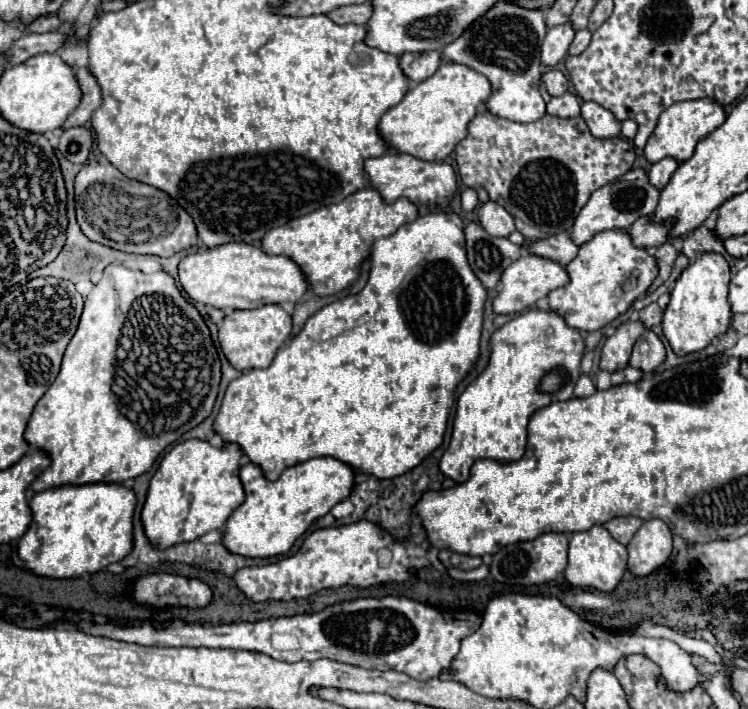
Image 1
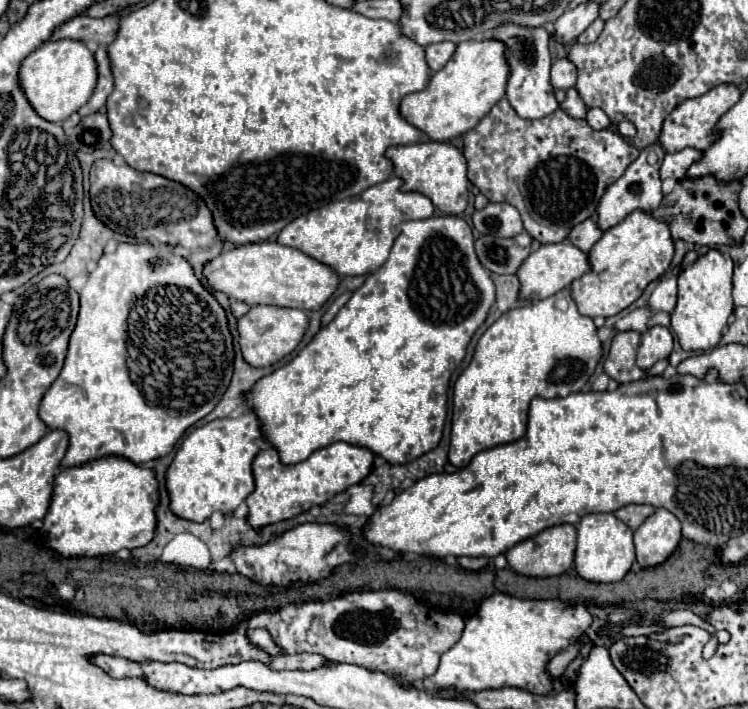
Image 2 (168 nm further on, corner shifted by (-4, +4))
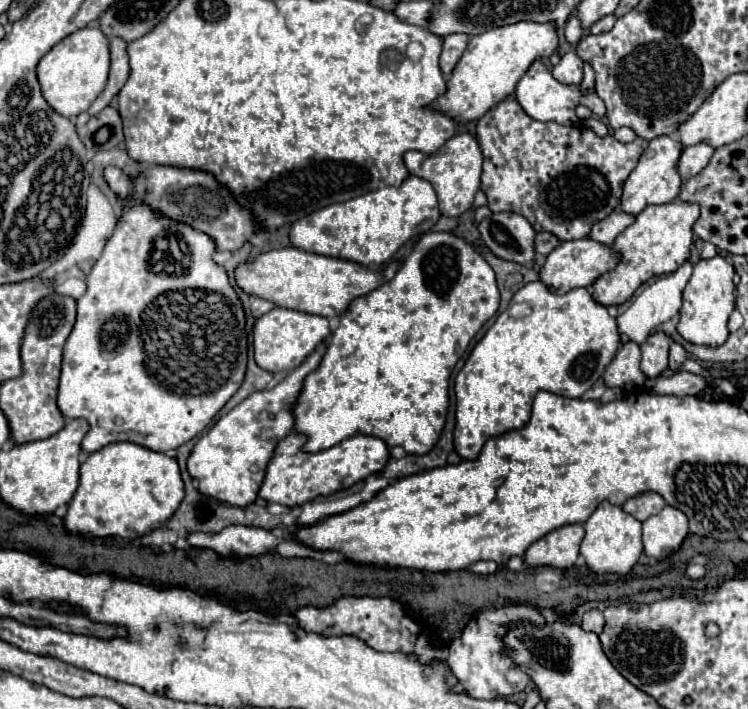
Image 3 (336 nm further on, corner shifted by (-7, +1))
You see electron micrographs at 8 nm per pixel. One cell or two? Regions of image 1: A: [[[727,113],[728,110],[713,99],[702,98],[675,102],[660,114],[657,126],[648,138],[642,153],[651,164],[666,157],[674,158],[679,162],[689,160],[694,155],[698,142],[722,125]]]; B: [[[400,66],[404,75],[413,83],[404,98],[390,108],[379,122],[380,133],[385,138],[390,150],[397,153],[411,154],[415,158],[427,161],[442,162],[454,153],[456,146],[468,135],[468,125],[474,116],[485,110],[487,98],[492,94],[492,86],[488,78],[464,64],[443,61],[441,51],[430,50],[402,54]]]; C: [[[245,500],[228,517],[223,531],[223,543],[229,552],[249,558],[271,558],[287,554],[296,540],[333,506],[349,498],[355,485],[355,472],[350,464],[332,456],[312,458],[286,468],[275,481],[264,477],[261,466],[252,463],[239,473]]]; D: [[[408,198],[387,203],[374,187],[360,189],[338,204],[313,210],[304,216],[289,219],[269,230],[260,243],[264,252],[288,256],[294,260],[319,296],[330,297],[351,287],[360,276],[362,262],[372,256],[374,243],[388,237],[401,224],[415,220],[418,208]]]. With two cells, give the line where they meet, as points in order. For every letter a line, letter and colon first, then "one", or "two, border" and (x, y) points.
A: one
B: two, border (443, 61), (431, 75), (422, 81), (413, 83)
C: one
D: one

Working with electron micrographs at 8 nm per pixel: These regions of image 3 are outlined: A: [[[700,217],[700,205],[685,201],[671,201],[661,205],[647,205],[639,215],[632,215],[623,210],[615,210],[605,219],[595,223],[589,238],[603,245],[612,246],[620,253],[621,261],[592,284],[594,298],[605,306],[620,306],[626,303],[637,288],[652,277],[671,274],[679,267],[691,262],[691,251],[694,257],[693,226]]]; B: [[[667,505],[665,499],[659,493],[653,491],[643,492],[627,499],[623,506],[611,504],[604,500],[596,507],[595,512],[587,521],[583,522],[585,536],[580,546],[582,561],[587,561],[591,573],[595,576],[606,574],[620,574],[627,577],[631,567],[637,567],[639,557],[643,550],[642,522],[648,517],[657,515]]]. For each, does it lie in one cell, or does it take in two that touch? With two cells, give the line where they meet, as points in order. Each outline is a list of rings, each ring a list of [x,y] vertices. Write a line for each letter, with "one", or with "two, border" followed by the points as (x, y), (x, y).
A: two, border (636, 216), (630, 225), (612, 242), (612, 245)
B: two, border (622, 506), (625, 511), (641, 522)

